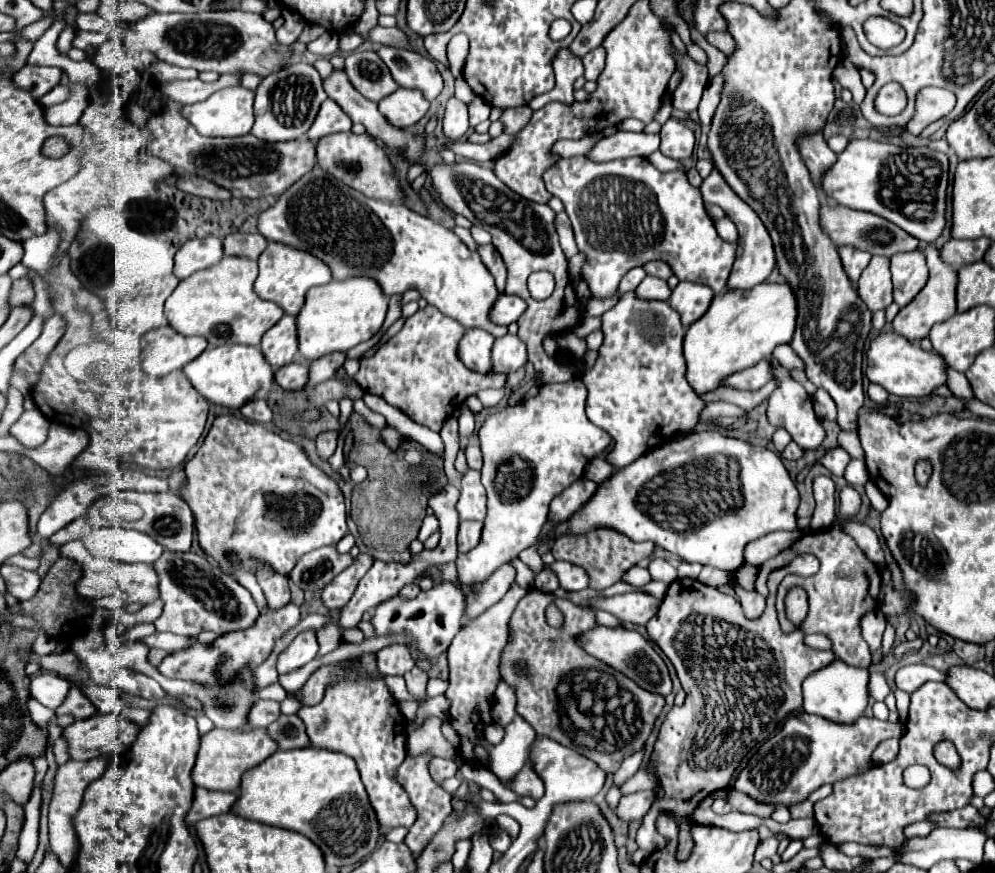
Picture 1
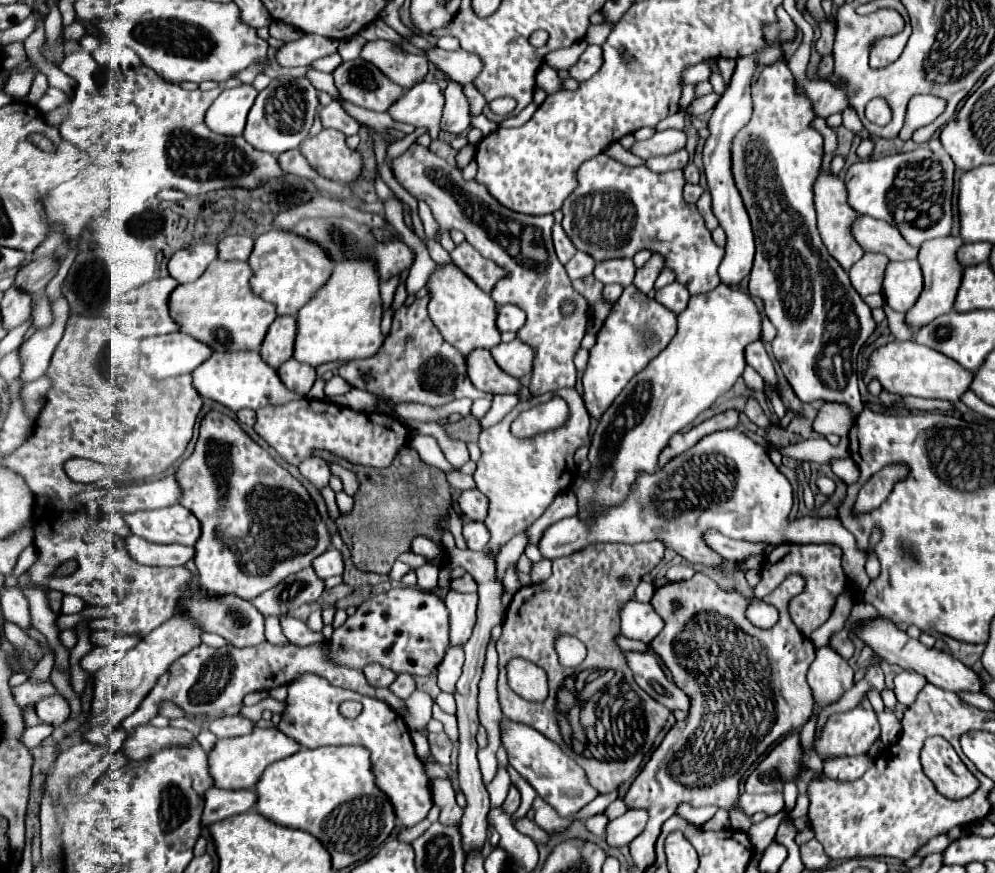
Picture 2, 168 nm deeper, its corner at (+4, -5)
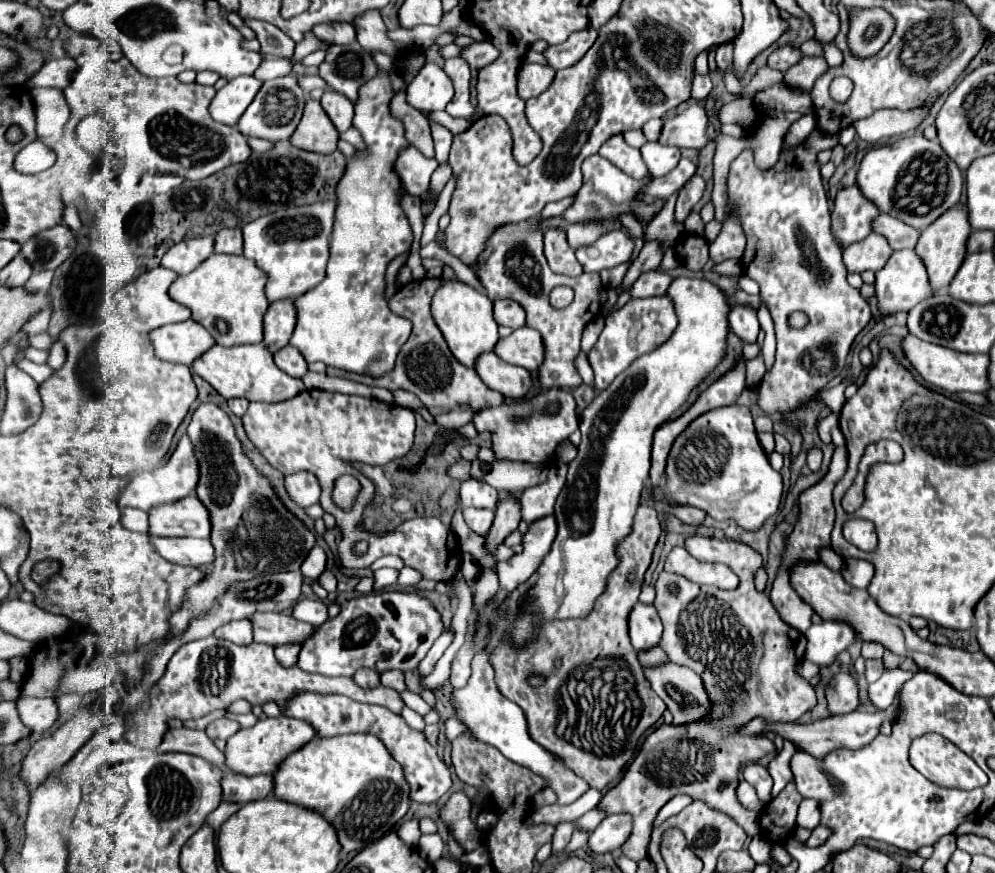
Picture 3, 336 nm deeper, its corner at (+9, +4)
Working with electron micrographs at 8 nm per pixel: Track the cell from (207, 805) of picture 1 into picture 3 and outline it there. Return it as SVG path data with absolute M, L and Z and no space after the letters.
M230 771L222 777L222 801L248 803L256 799L266 799L272 793L272 787L274 787L272 775L246 777Z

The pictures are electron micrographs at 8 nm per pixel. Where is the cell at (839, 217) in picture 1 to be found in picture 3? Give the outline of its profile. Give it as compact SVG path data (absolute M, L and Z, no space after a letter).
M880 215L874 221L874 231L884 235L892 249L914 249L920 235L918 229L908 227L904 221L890 215Z

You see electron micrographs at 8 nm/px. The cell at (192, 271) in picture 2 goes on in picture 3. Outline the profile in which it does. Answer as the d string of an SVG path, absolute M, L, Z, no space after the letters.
M214 237L186 239L166 251L166 255L162 257L162 265L166 269L176 271L178 275L188 275L212 253L214 253Z

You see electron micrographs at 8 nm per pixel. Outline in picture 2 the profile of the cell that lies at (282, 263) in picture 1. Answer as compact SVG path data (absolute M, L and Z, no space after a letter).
M271 230L255 240L249 266L253 270L253 292L259 298L275 304L279 316L295 316L299 308L309 302L315 290L319 290L333 272L333 262L325 256L323 248L283 230Z

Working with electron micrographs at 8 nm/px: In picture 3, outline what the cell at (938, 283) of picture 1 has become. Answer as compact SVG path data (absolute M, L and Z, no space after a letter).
M958 203L956 207L952 207L952 211L948 211L948 215L940 215L940 219L936 219L936 223L932 223L930 227L926 227L920 233L920 239L916 243L916 253L922 257L928 275L930 275L930 283L936 291L946 289L952 281L952 277L956 275L956 271L960 269L964 257L966 257L966 241L970 235L972 227L968 223L968 209L964 203Z

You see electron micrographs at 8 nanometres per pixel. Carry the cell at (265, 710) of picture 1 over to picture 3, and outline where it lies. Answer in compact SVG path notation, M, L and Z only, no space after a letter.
M222 717L222 719L218 719L218 721L214 721L214 723L210 723L210 725L206 727L206 735L208 735L212 741L214 741L214 739L228 739L228 737L232 737L238 729L240 729L240 725L238 725L236 721L230 721L230 719Z

